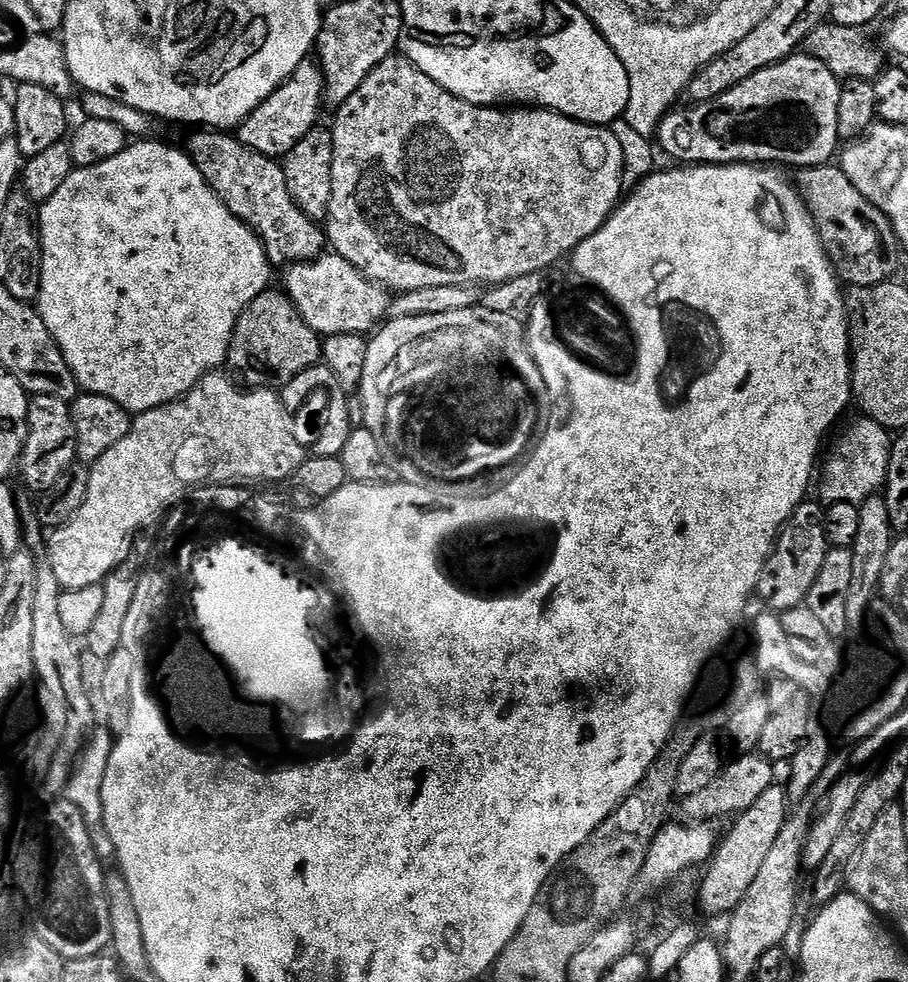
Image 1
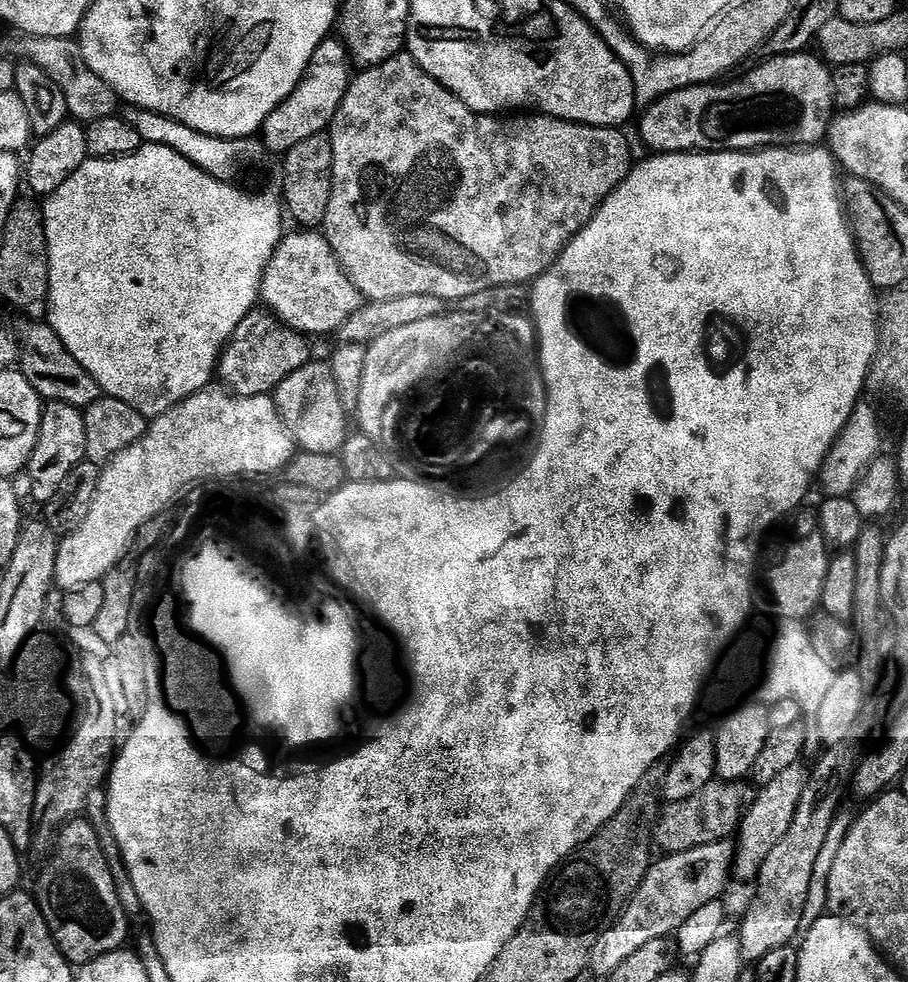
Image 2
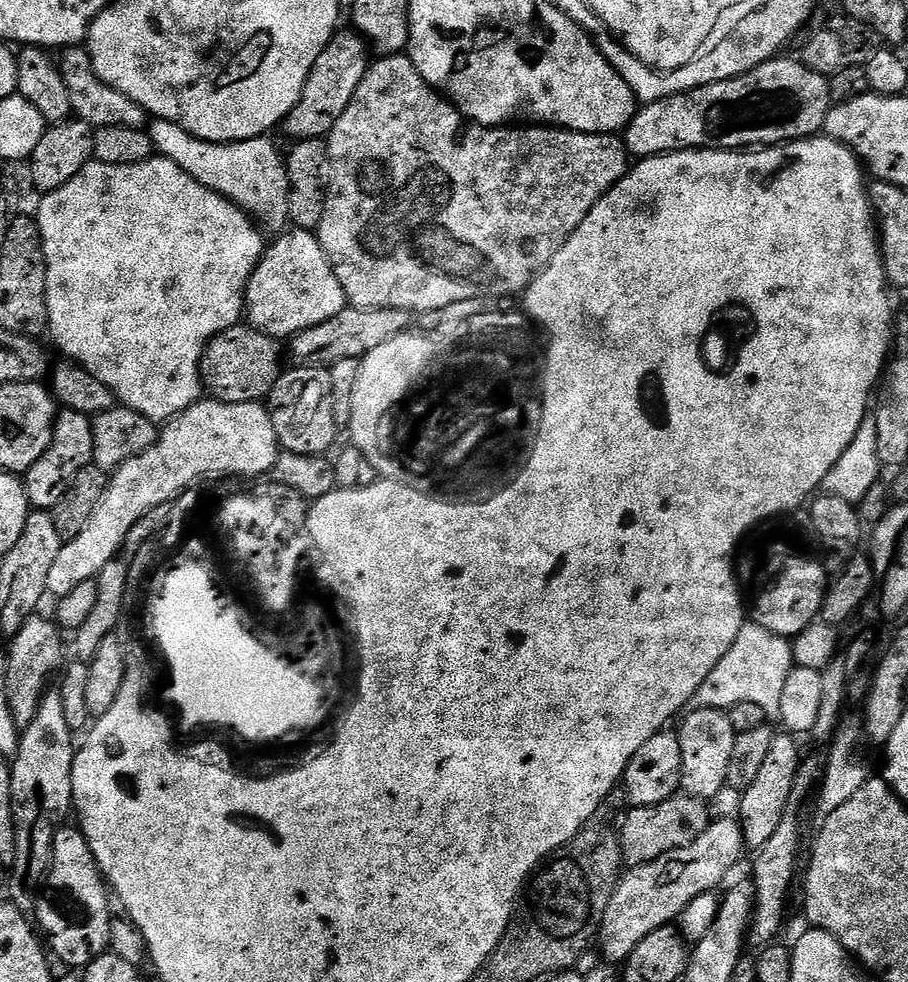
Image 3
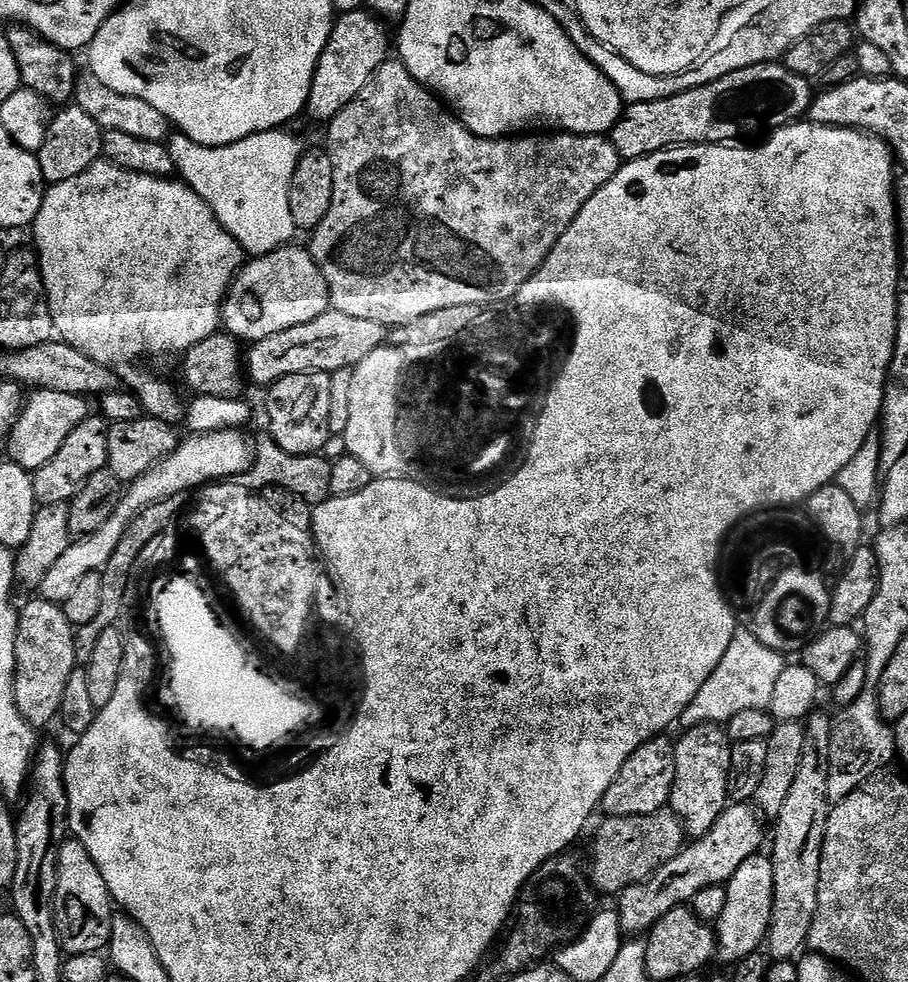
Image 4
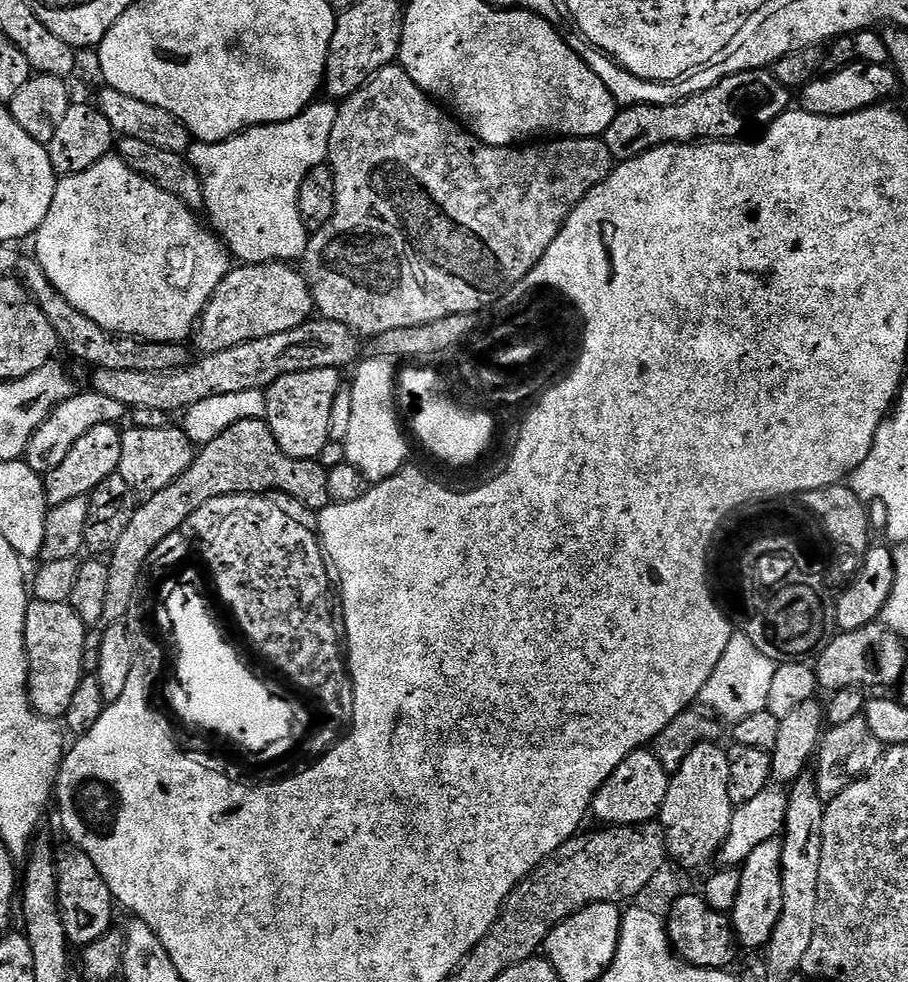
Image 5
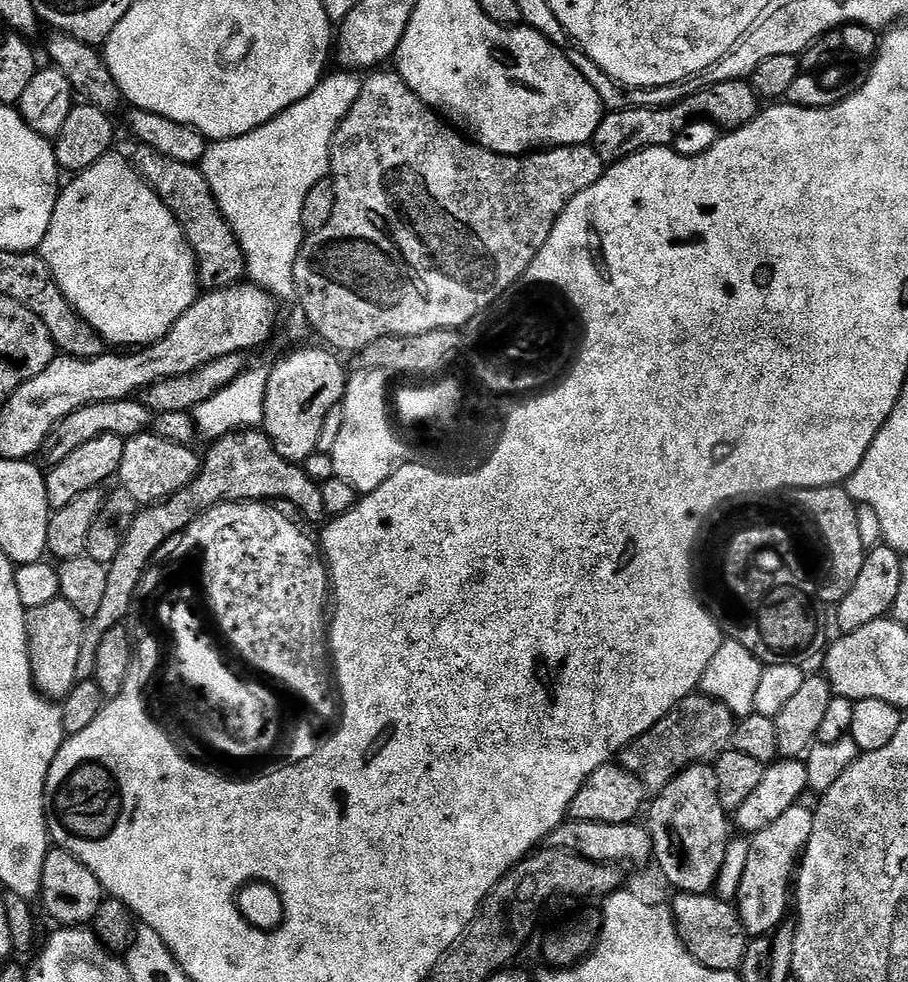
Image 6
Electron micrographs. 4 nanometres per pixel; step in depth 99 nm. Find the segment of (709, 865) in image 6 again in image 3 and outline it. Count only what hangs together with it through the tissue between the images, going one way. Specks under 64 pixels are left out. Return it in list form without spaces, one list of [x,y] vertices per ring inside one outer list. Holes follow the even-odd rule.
[[[695,707],[681,722],[678,732],[678,756],[681,760],[679,785],[685,795],[711,800],[721,789],[725,789],[726,771],[738,733],[732,727],[727,711],[720,708]]]

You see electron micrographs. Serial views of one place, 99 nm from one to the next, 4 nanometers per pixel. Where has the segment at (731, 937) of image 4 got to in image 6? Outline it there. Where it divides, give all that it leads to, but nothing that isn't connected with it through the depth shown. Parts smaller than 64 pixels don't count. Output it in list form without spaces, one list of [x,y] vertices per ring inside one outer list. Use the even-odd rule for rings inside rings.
[[[796,804],[786,814],[781,814],[766,830],[758,830],[751,837],[749,858],[743,871],[741,888],[735,898],[740,921],[749,937],[768,936],[785,923],[790,912],[790,893],[794,888],[794,877],[798,871],[800,857],[810,842],[814,830],[814,812],[811,807]]]

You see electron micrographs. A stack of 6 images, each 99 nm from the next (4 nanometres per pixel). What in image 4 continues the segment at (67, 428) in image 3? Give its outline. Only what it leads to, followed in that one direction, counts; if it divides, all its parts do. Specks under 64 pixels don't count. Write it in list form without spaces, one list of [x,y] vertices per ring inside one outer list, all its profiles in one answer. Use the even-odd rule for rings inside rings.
[[[90,414],[74,430],[70,430],[66,442],[58,449],[58,454],[46,462],[37,472],[31,473],[33,490],[36,495],[37,505],[41,504],[66,504],[86,486],[86,482],[98,470],[108,466],[108,429],[109,421],[99,414]]]

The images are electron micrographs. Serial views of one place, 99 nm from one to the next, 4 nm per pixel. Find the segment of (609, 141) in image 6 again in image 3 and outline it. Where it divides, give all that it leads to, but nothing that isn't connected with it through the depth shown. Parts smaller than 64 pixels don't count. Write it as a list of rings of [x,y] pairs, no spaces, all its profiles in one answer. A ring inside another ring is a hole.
[[[773,58],[767,60],[762,66],[758,66],[754,70],[750,70],[746,74],[742,74],[733,80],[726,82],[714,82],[710,86],[702,86],[695,88],[689,92],[682,94],[674,94],[670,98],[662,98],[653,104],[643,105],[637,111],[637,114],[631,122],[628,123],[627,128],[622,133],[624,147],[628,149],[629,153],[636,158],[663,158],[668,152],[691,152],[693,150],[707,150],[710,148],[719,148],[721,150],[748,150],[753,146],[775,146],[778,144],[789,144],[791,140],[806,140],[810,136],[815,136],[821,131],[828,117],[828,111],[832,108],[834,103],[831,94],[831,86],[829,84],[829,77],[823,76],[821,72],[810,70],[799,59],[784,60],[785,58]]]

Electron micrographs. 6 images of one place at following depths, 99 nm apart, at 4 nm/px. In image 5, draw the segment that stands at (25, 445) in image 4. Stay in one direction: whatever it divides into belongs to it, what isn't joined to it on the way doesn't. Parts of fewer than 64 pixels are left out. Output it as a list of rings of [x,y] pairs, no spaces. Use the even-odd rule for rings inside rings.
[[[95,390],[87,391],[77,391],[70,398],[63,400],[33,433],[28,442],[26,461],[36,473],[43,474],[58,466],[58,462],[62,462],[62,458],[70,452],[70,446],[74,446],[74,442],[82,438],[86,430],[103,424],[119,425],[125,419],[126,409],[122,402],[109,398],[107,394],[98,394]]]

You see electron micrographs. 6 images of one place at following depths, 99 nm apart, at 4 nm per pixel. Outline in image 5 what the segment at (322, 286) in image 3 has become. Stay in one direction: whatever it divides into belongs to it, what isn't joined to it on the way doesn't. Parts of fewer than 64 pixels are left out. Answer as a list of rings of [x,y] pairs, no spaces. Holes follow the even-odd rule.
[[[291,263],[278,264],[245,264],[233,267],[222,278],[218,290],[210,298],[210,302],[204,307],[204,313],[200,315],[194,328],[194,341],[201,349],[201,353],[207,354],[218,350],[230,350],[230,346],[238,346],[242,342],[250,342],[258,338],[266,338],[270,334],[282,334],[282,330],[294,330],[294,326],[302,326],[313,315],[314,305],[312,291],[308,289],[308,281],[305,280],[303,271],[296,272]]]

